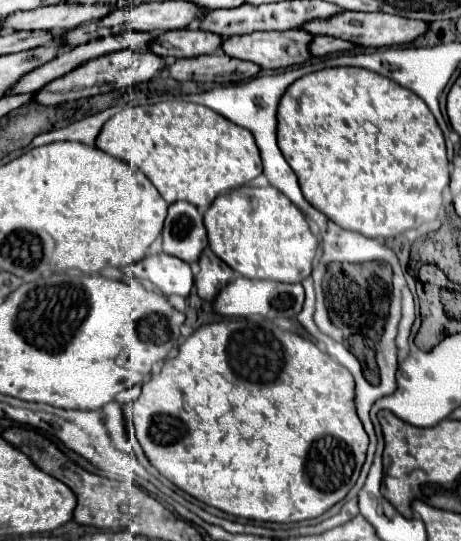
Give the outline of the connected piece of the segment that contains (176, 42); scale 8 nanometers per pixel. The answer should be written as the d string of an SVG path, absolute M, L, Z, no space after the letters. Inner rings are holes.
M187 28L187 30L171 30L165 34L159 34L155 38L155 44L151 44L151 50L163 58L193 58L201 54L213 54L221 50L223 36L199 28Z

